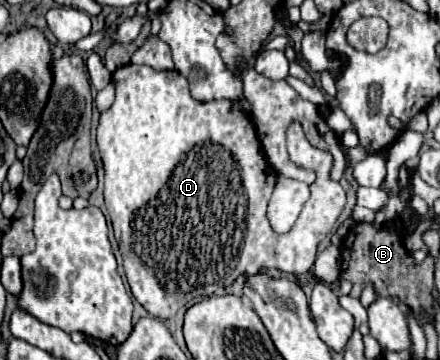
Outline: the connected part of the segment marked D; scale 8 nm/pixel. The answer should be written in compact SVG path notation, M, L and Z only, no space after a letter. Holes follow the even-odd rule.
M130 63L118 67L114 79L118 81L116 99L110 109L100 113L96 129L96 143L106 171L104 201L132 295L150 315L172 319L190 299L212 295L220 287L230 287L242 273L258 273L264 269L308 271L314 265L318 243L332 231L346 203L342 185L330 179L330 153L310 145L310 169L318 173L318 179L310 185L312 195L302 207L292 231L278 235L266 219L266 205L276 173L268 165L250 121L242 113L232 111L228 101L194 101L188 91L188 81L178 71L156 71L146 65ZM240 205L246 207L246 233L236 257L236 209Z

